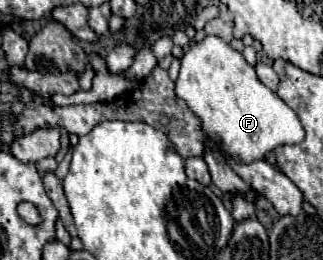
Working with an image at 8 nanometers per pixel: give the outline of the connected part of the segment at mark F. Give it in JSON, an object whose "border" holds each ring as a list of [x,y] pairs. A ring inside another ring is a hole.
{"border":[[[207,35],[203,41],[189,45],[189,51],[181,57],[175,93],[203,121],[205,131],[217,139],[221,149],[233,155],[233,159],[251,163],[253,159],[263,159],[279,145],[301,143],[305,137],[295,111],[279,99],[279,95],[267,89],[245,57],[221,37]]]}

